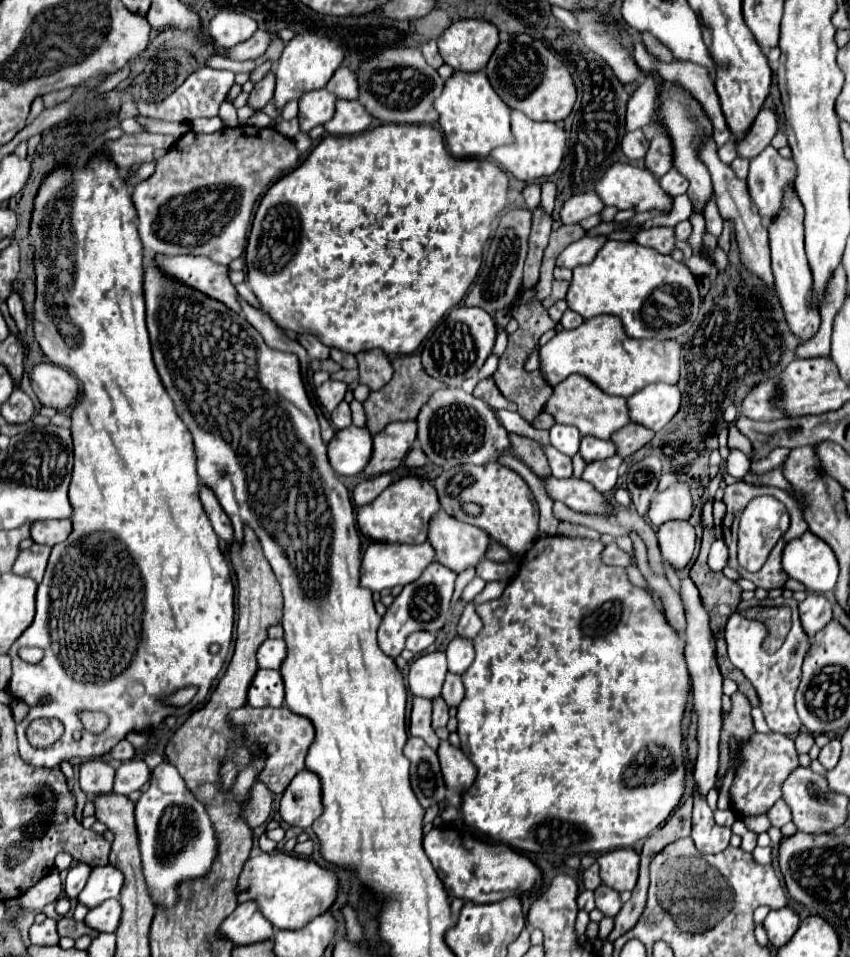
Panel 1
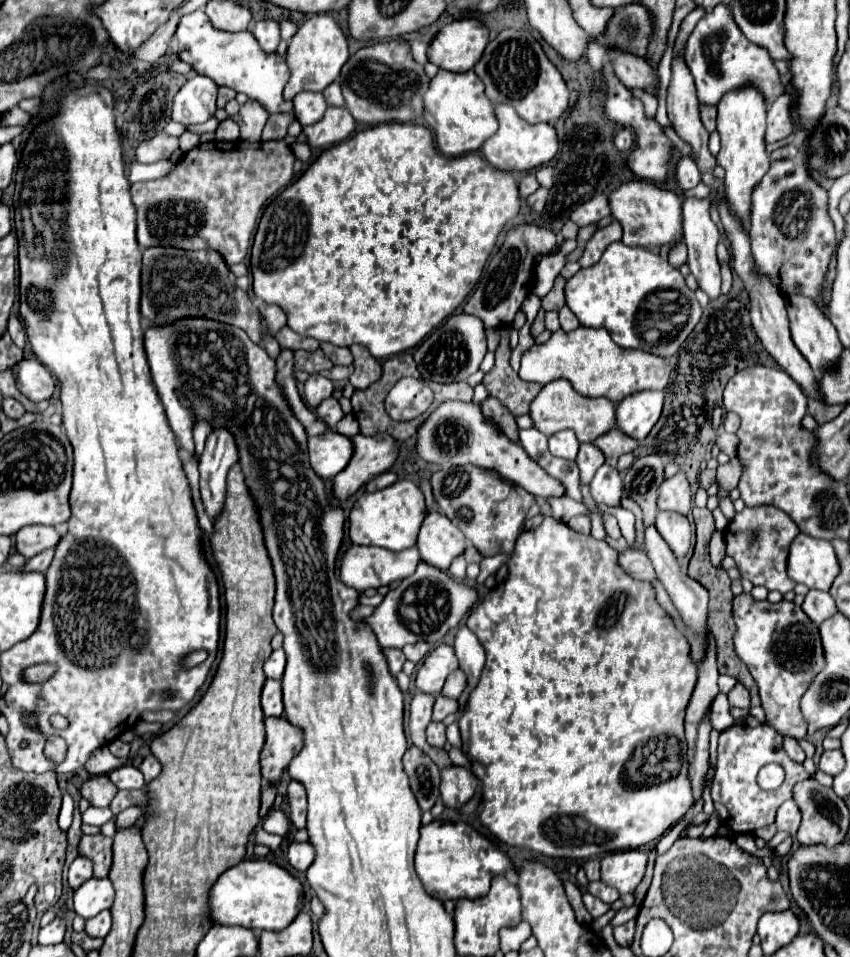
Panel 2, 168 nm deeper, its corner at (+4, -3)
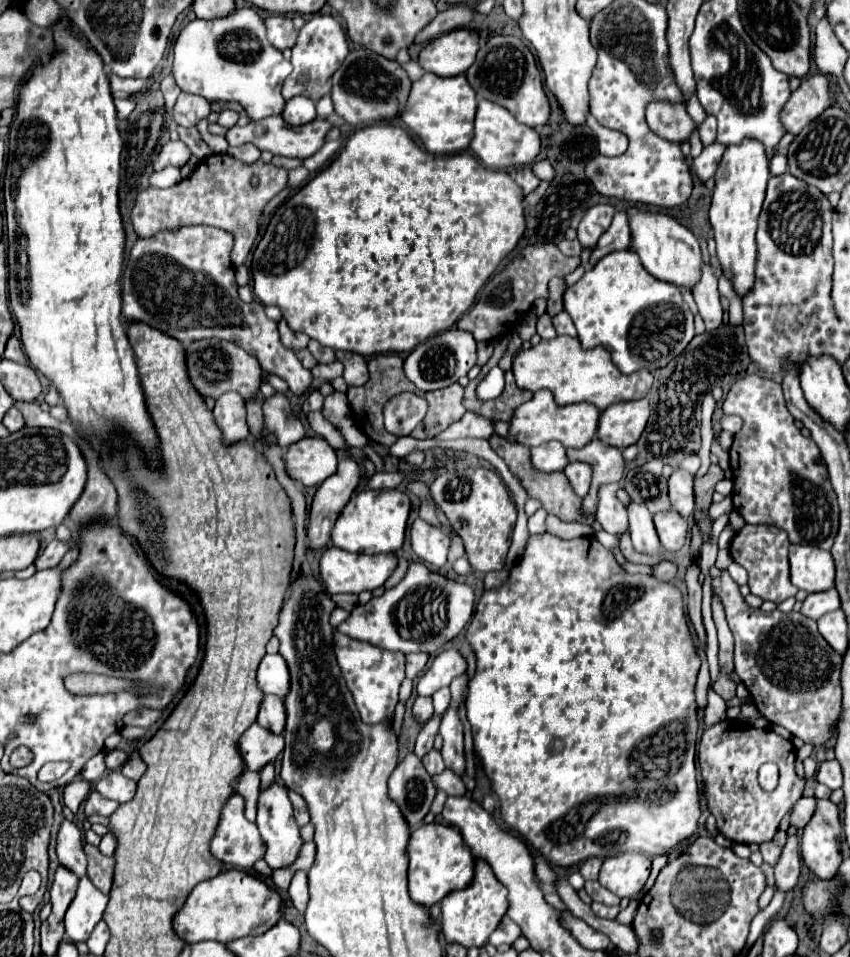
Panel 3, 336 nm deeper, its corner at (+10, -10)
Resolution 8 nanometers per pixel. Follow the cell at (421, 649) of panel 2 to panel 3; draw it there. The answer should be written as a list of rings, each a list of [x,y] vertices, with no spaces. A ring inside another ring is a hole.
[[[409,653],[405,655],[405,673],[409,679],[415,679],[417,673],[425,667],[429,655],[427,653]]]

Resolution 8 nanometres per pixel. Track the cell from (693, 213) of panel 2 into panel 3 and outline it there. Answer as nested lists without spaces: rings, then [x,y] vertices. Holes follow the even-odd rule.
[[[709,263],[701,265],[701,279],[693,287],[693,297],[707,331],[717,329],[723,319],[723,307],[721,307],[721,295],[717,291],[717,277]]]

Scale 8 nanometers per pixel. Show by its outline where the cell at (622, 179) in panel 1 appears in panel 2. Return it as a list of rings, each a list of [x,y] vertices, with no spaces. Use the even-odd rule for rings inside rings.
[[[631,180],[621,184],[609,198],[611,214],[623,226],[623,244],[633,248],[647,248],[659,250],[663,246],[677,246],[683,242],[683,212],[681,212],[681,198],[665,188],[657,188],[651,182]]]

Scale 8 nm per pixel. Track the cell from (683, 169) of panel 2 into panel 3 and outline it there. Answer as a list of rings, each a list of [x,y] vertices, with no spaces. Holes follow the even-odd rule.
[[[713,143],[713,145],[709,145],[709,147],[703,147],[703,153],[693,159],[691,171],[693,171],[693,175],[695,175],[701,183],[705,183],[709,177],[713,177],[715,169],[717,169],[717,163],[719,163],[719,159],[721,159],[721,155],[723,155],[723,149],[725,149],[725,145]]]

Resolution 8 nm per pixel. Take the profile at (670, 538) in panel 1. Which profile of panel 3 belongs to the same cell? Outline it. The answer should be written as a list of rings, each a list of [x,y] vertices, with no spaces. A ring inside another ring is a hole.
[[[677,511],[657,513],[653,515],[653,521],[663,549],[667,549],[669,553],[677,553],[687,539],[687,521],[677,515]]]

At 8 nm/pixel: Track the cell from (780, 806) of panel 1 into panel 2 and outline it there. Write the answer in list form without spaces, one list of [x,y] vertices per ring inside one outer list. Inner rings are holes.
[[[787,800],[779,810],[777,810],[777,820],[775,826],[777,830],[785,830],[791,836],[795,836],[795,832],[799,830],[801,824],[801,812],[799,806],[795,804],[795,800]]]

